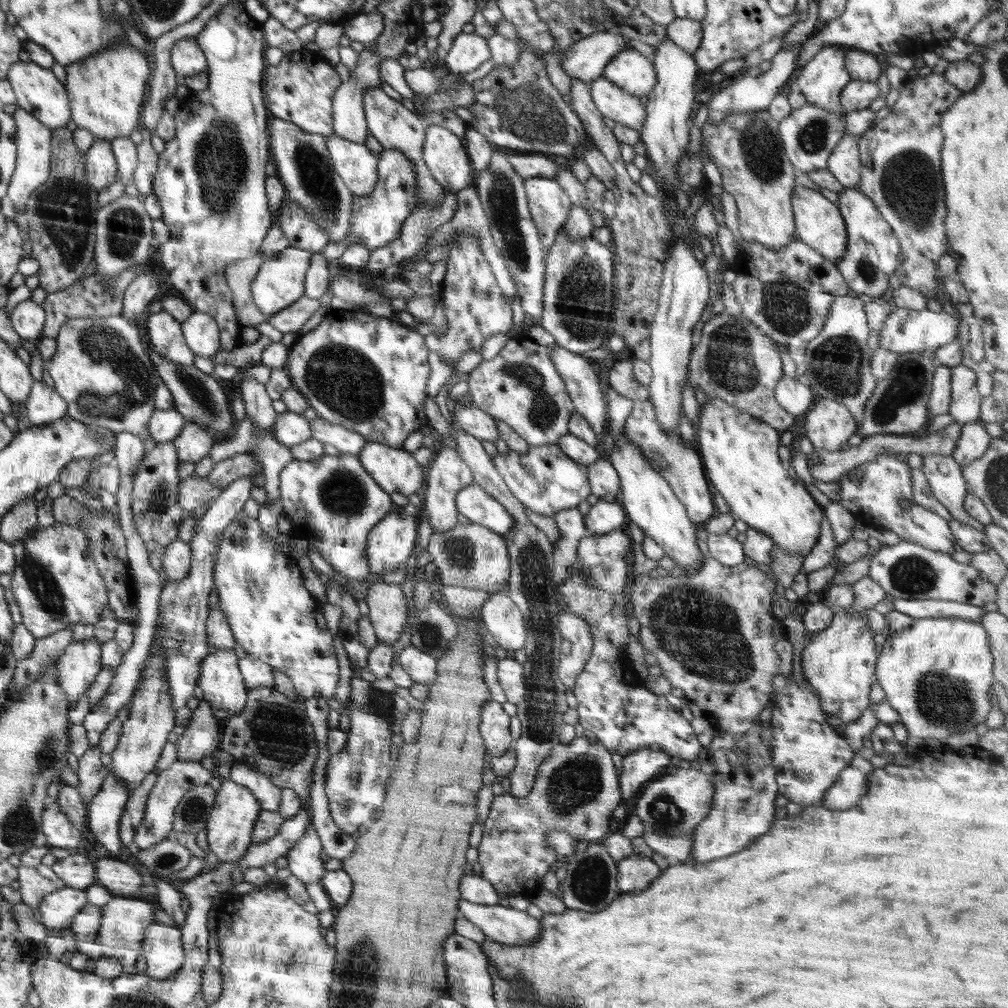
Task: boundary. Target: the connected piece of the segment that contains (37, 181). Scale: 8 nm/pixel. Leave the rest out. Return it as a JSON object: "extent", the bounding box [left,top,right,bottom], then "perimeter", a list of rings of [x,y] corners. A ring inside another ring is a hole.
{"extent":[8,107,52,213],"perimeter":[[[19,107],[16,109],[16,121],[20,122],[20,170],[16,170],[16,178],[11,178],[12,190],[8,190],[8,198],[14,203],[17,213],[24,213],[30,195],[47,181],[52,166],[52,129],[44,126],[35,116]]]}

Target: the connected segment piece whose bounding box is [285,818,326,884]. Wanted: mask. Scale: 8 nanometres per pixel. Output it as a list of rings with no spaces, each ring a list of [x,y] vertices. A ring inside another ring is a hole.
[[[311,818],[308,820],[308,830],[304,836],[286,853],[288,870],[304,884],[318,883],[326,872],[323,867],[322,856],[323,846],[318,834],[312,826]]]

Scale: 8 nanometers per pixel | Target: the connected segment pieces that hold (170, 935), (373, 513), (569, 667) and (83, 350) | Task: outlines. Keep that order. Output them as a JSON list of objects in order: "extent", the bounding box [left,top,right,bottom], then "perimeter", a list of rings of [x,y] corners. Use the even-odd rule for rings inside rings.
[{"extent":[140,923,185,980],"perimeter":[[[152,923],[146,929],[140,951],[146,958],[146,975],[154,980],[170,980],[185,959],[180,927]]]},{"extent":[279,454,392,585],"perimeter":[[[324,454],[316,459],[294,459],[279,474],[279,493],[283,512],[294,525],[293,535],[303,537],[308,544],[313,544],[333,570],[346,577],[348,585],[368,581],[370,566],[365,552],[367,538],[370,531],[392,510],[392,501],[390,495],[364,470],[356,455]]]},{"extent":[557,611,592,688],"perimeter":[[[564,611],[558,617],[558,632],[561,634],[561,653],[557,673],[564,687],[573,688],[578,675],[586,668],[591,657],[592,637],[590,625],[582,619]]]},{"extent":[47,314,163,446],"perimeter":[[[122,314],[108,318],[71,318],[60,326],[55,339],[57,350],[47,362],[47,369],[54,380],[54,388],[66,401],[66,416],[89,426],[108,427],[115,434],[131,432],[141,438],[146,446],[156,445],[149,431],[149,421],[155,412],[155,390],[163,380],[148,355],[145,339],[135,325]]]}]

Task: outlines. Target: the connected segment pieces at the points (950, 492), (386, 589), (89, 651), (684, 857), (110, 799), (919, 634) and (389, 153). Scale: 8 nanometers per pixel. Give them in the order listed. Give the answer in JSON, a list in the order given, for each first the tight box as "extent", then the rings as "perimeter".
[{"extent":[921,455,985,532],"perimeter":[[[924,455],[921,470],[936,500],[946,506],[954,519],[983,532],[985,525],[968,516],[964,510],[963,502],[969,492],[961,465],[951,456]]]},{"extent":[365,581,407,643],"perimeter":[[[378,581],[369,586],[365,600],[370,607],[370,624],[380,642],[394,643],[404,631],[407,620],[405,598],[398,584]]]},{"extent":[57,637,101,705],"perimeter":[[[95,637],[82,642],[72,641],[57,660],[58,688],[71,705],[88,691],[101,671],[101,644]]]},{"extent":[644,828,693,866],"perimeter":[[[644,828],[644,840],[656,853],[669,859],[670,866],[683,863],[691,858],[693,837],[690,835],[668,836]]]},{"extent":[96,772,129,858],"perimeter":[[[109,772],[103,786],[96,793],[96,842],[106,848],[109,856],[121,858],[120,850],[123,844],[120,839],[120,819],[129,799],[129,788],[114,773]]]},{"extent":[876,618,995,756],"perimeter":[[[962,618],[914,619],[912,626],[888,636],[877,658],[876,683],[884,690],[891,707],[900,713],[900,720],[908,732],[904,749],[909,754],[916,756],[929,741],[939,739],[942,742],[956,732],[975,730],[978,724],[986,722],[986,716],[991,710],[988,693],[995,679],[993,662],[985,628]]]},{"extent":[321,150,418,258],"perimeter":[[[384,150],[378,157],[376,186],[366,196],[352,198],[352,216],[349,231],[341,241],[329,242],[321,250],[326,258],[340,258],[348,245],[364,245],[370,250],[384,247],[398,238],[402,223],[418,207],[417,184],[409,158],[400,151]]]}]

